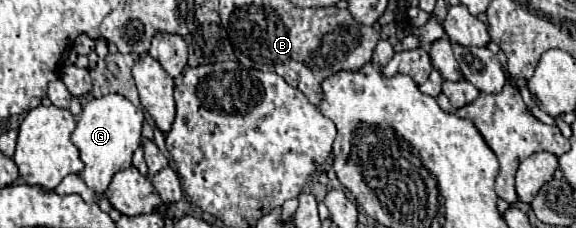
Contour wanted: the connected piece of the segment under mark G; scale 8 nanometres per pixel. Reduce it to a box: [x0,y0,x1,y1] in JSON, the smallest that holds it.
[71,94,143,196]

